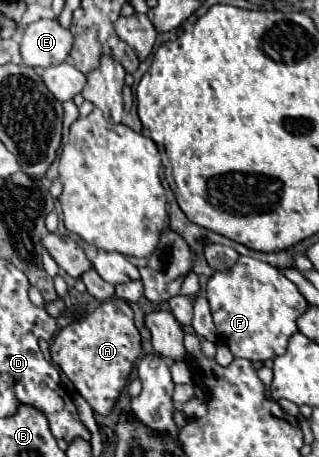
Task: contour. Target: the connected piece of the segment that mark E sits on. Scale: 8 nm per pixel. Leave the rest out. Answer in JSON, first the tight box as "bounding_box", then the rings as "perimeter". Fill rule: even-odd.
{"bounding_box":[21,19,73,67],"perimeter":[[[39,19],[21,35],[21,59],[29,67],[53,67],[71,53],[73,35],[57,19]]]}

